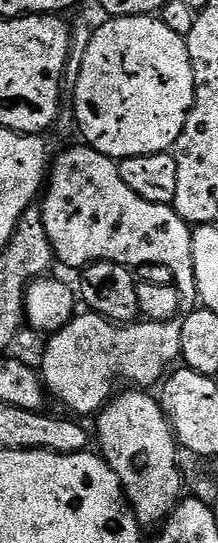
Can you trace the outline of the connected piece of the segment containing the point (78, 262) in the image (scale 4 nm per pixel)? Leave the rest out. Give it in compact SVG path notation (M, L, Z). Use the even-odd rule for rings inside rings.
M85 144L63 151L52 161L47 185L39 206L46 237L49 238L52 253L69 267L82 270L97 261L113 261L130 268L141 265L161 265L173 271L174 285L179 291L179 304L182 313L194 311L198 303L196 274L193 270L192 229L186 220L168 204L146 202L139 194L125 184L121 178L118 163Z

